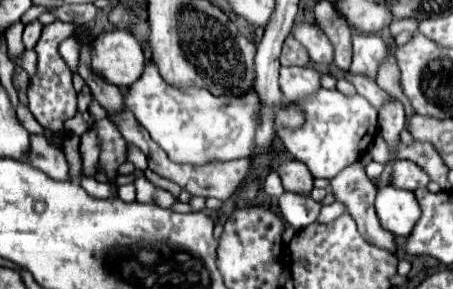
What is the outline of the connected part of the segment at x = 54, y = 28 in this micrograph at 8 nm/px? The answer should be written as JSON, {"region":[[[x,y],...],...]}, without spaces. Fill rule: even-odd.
{"region":[[[52,22],[48,26],[44,26],[40,42],[36,46],[38,52],[38,72],[36,76],[30,78],[30,90],[28,90],[28,100],[30,100],[30,112],[34,114],[34,118],[44,126],[50,128],[54,132],[64,132],[64,120],[72,118],[76,114],[76,90],[72,86],[72,72],[66,66],[64,58],[58,52],[58,44],[64,42],[66,38],[74,36],[76,30],[80,26],[78,24],[68,24],[68,22]]]}

